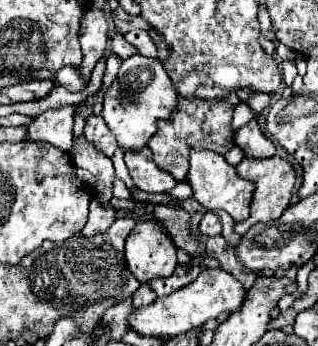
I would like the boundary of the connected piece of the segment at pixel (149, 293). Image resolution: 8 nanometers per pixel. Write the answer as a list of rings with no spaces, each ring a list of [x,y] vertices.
[[[148,283],[140,285],[140,289],[132,295],[132,303],[134,303],[134,307],[144,307],[144,305],[152,303],[154,299],[156,299],[156,293],[148,287]]]

